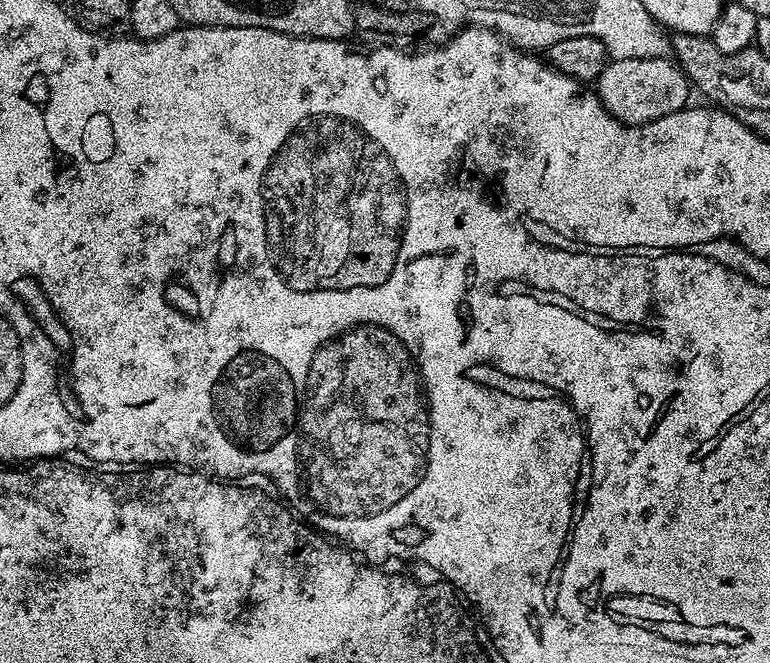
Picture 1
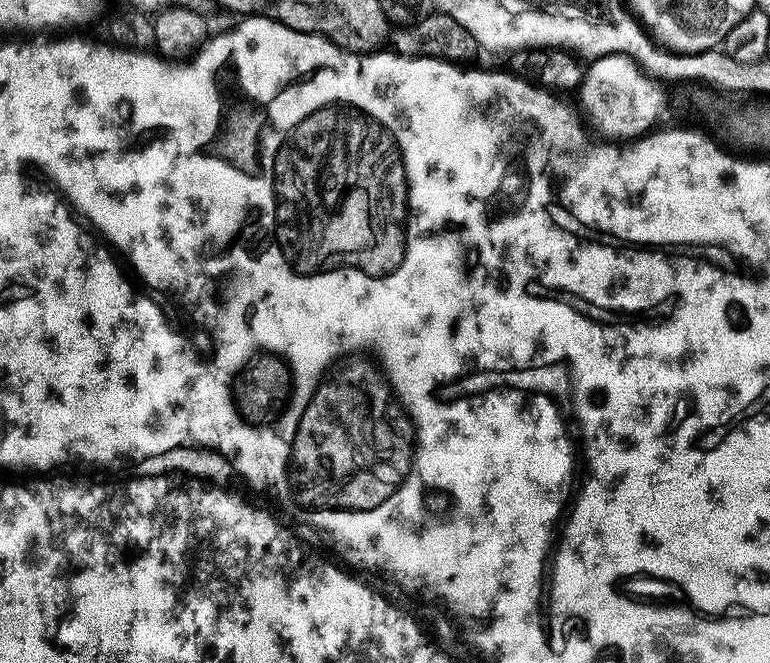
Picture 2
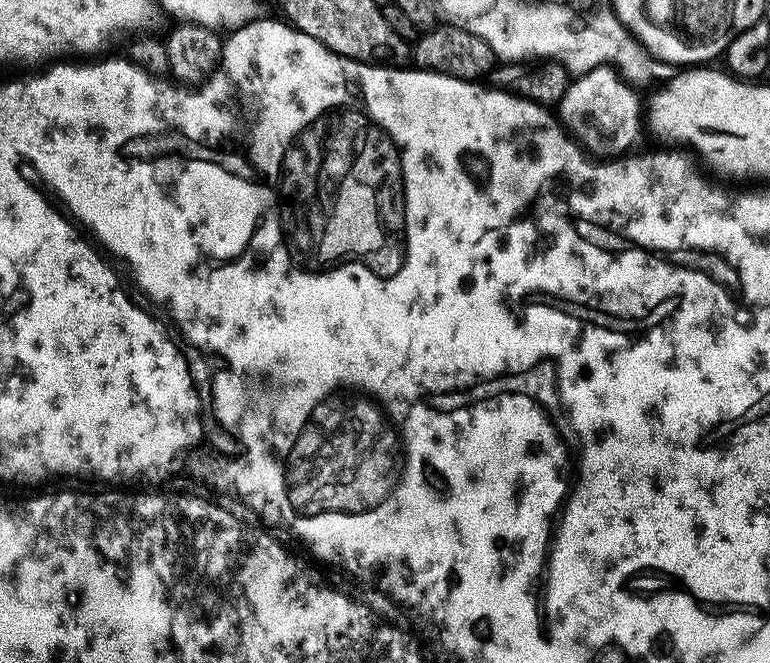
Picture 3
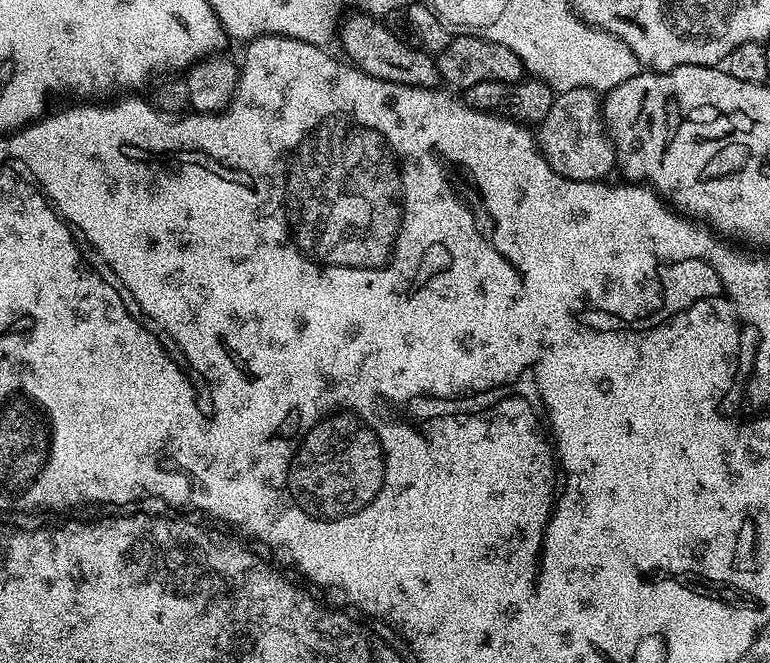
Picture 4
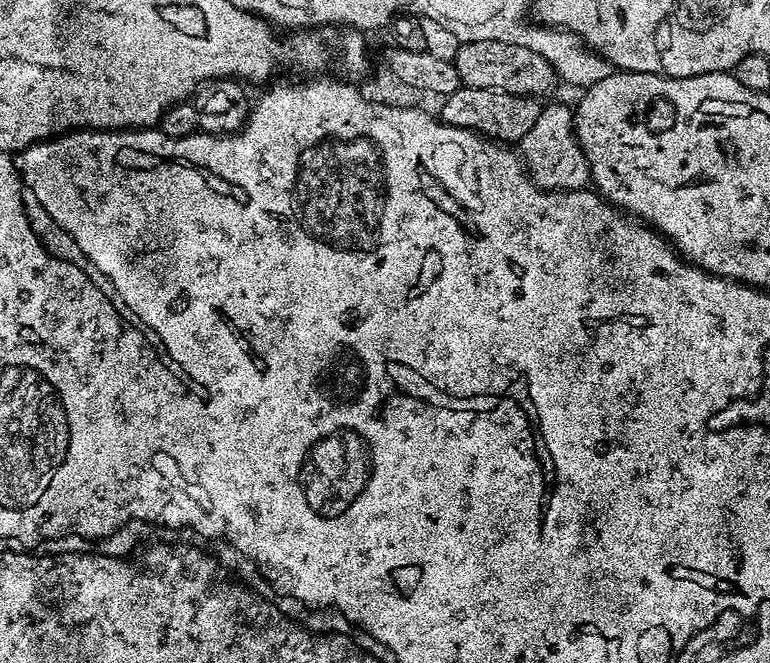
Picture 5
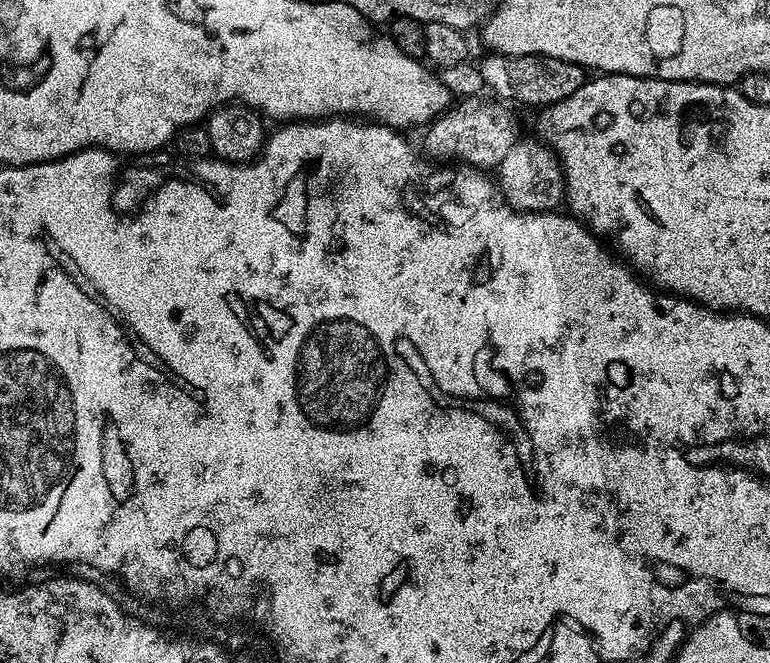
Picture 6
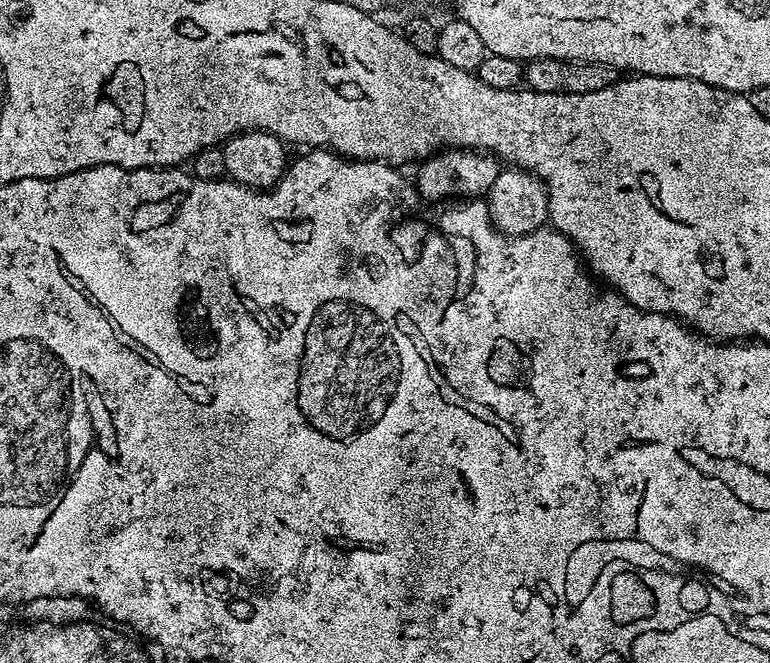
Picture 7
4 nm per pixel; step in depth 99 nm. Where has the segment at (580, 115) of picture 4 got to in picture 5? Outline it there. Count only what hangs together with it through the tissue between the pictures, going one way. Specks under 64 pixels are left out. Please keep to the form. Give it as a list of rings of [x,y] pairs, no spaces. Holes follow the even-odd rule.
[[[545,103],[538,114],[538,122],[526,130],[526,134],[518,141],[518,155],[523,163],[524,171],[532,179],[533,184],[545,192],[578,192],[587,189],[590,184],[588,159],[580,149],[580,141],[576,139],[574,112],[564,104]]]

